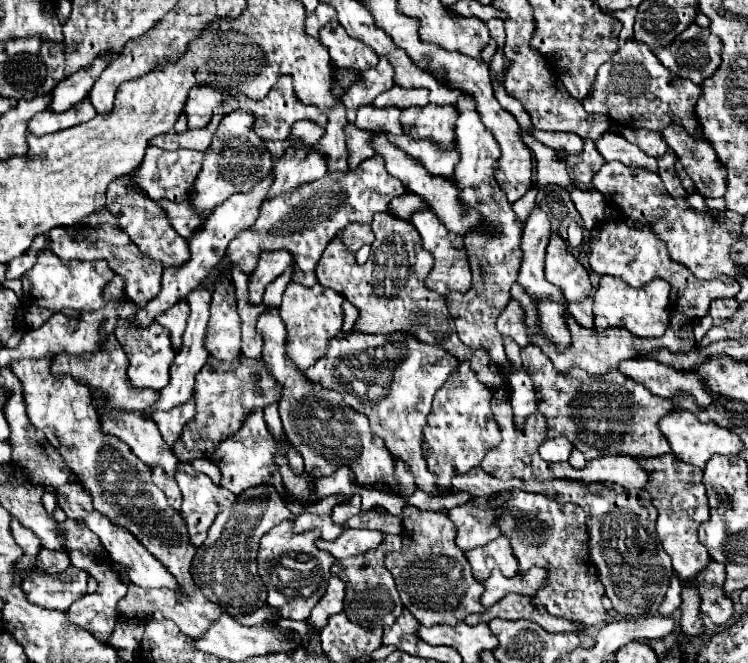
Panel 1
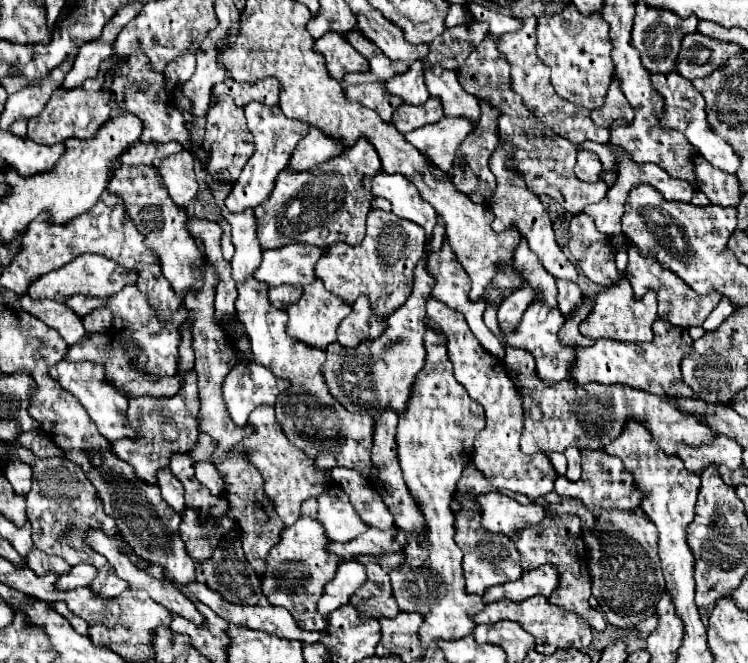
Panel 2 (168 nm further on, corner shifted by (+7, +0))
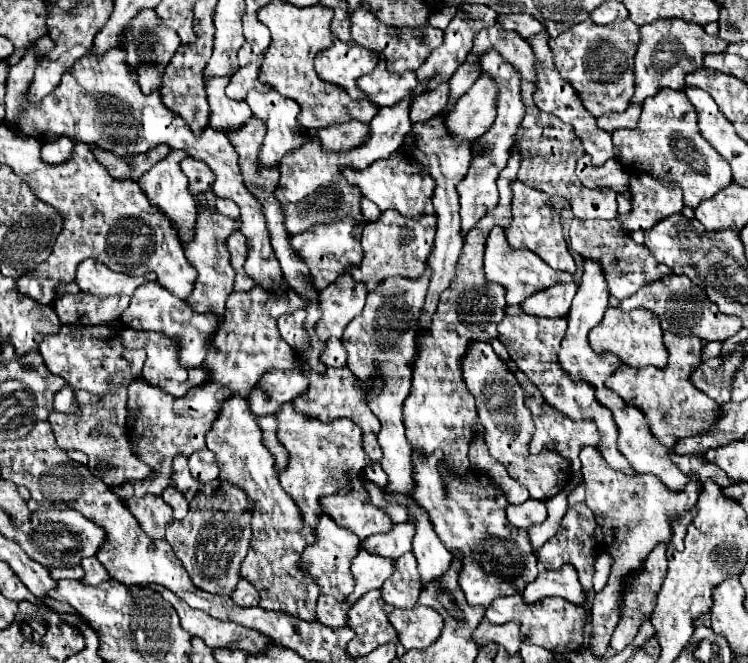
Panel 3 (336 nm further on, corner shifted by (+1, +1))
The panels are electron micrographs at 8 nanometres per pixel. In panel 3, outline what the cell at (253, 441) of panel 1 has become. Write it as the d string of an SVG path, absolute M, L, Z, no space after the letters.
M286 403L278 413L278 441L290 453L290 463L280 475L280 485L300 507L304 523L310 527L316 527L322 515L320 499L340 491L340 487L348 485L364 471L366 465L370 465L370 459L362 447L362 431L358 425L350 419L322 423L308 415L300 415L292 403Z

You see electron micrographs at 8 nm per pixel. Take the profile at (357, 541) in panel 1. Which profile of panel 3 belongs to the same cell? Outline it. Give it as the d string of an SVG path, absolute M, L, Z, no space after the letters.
M400 523L400 525L394 525L390 533L380 533L364 539L362 547L372 551L374 555L398 559L400 555L412 551L412 535L414 535L412 523Z

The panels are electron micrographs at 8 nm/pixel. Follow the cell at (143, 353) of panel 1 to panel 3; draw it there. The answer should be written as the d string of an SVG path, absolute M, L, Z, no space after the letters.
M144 283L136 289L136 295L132 295L130 307L122 313L122 323L126 323L130 329L152 329L166 337L178 339L180 343L180 363L186 367L198 367L204 363L204 357L208 353L208 339L218 331L220 319L214 313L194 313L186 301L178 299L158 283Z

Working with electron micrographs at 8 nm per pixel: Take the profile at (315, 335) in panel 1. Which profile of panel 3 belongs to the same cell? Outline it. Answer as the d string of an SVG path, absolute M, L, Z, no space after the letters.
M342 275L320 291L322 319L316 325L318 337L322 341L328 341L330 337L340 339L346 325L364 309L366 295L368 289L364 283L356 283L352 275Z

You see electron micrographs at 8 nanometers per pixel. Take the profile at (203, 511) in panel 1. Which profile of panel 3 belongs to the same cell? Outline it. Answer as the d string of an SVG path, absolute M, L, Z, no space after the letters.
M200 449L194 455L190 455L190 471L200 483L210 483L210 481L218 479L218 475L220 475L218 463L216 463L212 451L208 451L208 449Z

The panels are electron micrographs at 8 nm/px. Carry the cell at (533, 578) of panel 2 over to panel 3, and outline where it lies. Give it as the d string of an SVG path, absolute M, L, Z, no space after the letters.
M564 565L560 571L548 571L548 569L540 571L536 581L526 585L522 599L526 603L536 603L550 595L560 595L574 605L582 605L582 607L586 605L586 593L572 565Z

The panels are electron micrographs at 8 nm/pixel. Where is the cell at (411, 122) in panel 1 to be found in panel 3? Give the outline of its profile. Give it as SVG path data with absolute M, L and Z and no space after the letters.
M440 83L440 87L436 87L436 91L426 91L426 93L418 95L412 101L412 111L410 111L412 123L432 119L446 107L446 101L448 101L448 83Z

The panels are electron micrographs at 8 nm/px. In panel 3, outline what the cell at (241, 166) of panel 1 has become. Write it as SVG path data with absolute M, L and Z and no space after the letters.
M208 77L206 79L206 95L208 95L208 103L212 107L210 127L214 127L220 133L238 129L252 117L248 103L226 97L224 89L228 83L230 83L230 77Z

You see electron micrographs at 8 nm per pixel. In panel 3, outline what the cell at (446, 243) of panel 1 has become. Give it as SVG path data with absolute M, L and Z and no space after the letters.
M400 149L400 151L394 151L388 159L380 159L378 163L372 163L366 169L344 167L344 169L340 169L340 173L346 175L348 183L352 187L358 187L364 197L374 201L380 211L394 209L400 215L412 217L412 219L418 219L422 215L434 215L432 177L424 173L424 167L420 167L420 163L416 163L416 159L412 159L410 151Z

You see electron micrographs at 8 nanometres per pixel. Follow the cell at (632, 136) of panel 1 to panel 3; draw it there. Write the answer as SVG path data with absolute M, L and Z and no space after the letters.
M660 91L652 99L646 99L638 129L614 131L612 141L616 161L624 161L630 173L648 173L656 175L664 185L678 185L684 193L684 205L690 209L696 209L702 201L732 183L730 165L706 139L702 139L696 123L696 109L684 91Z

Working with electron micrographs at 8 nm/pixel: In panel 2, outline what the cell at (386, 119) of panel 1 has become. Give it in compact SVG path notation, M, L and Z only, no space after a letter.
M360 84L360 86L350 86L346 90L346 98L350 102L358 102L374 112L378 112L378 116L386 122L392 122L392 114L394 110L402 104L402 100L398 100L398 96L390 96L384 90L384 84Z

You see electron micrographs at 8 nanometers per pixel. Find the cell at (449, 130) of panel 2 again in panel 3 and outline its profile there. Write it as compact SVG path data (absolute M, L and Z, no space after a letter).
M482 73L474 87L456 103L452 113L446 117L448 129L454 133L458 141L474 141L488 127L492 119L496 119L496 81Z

